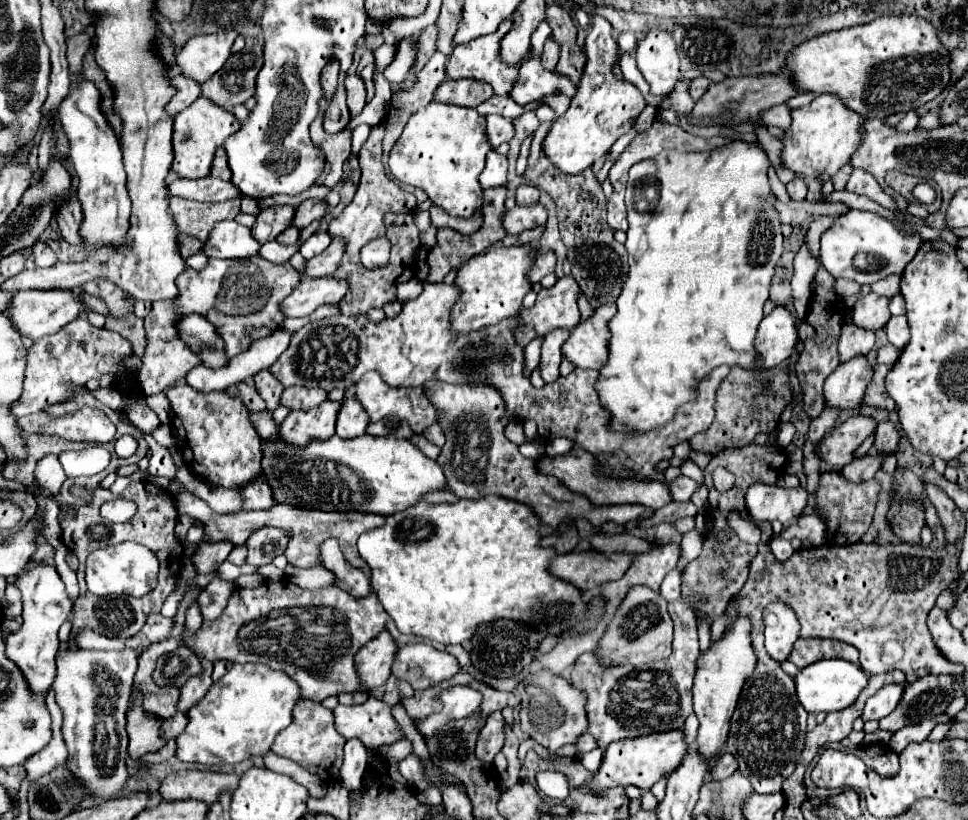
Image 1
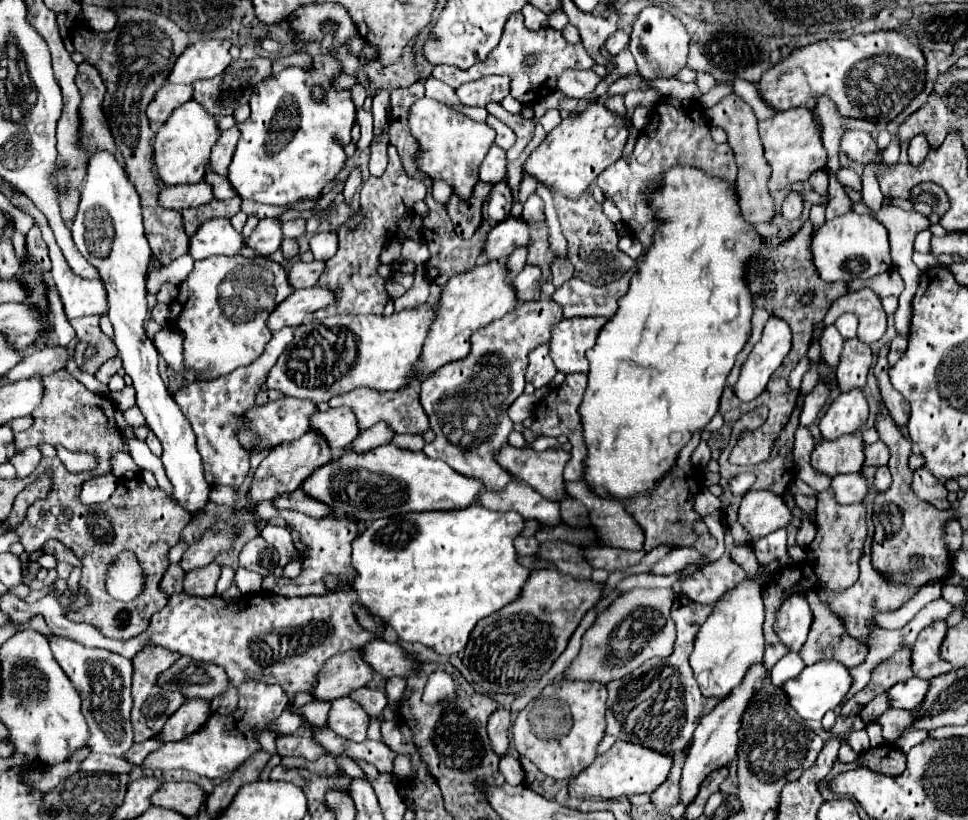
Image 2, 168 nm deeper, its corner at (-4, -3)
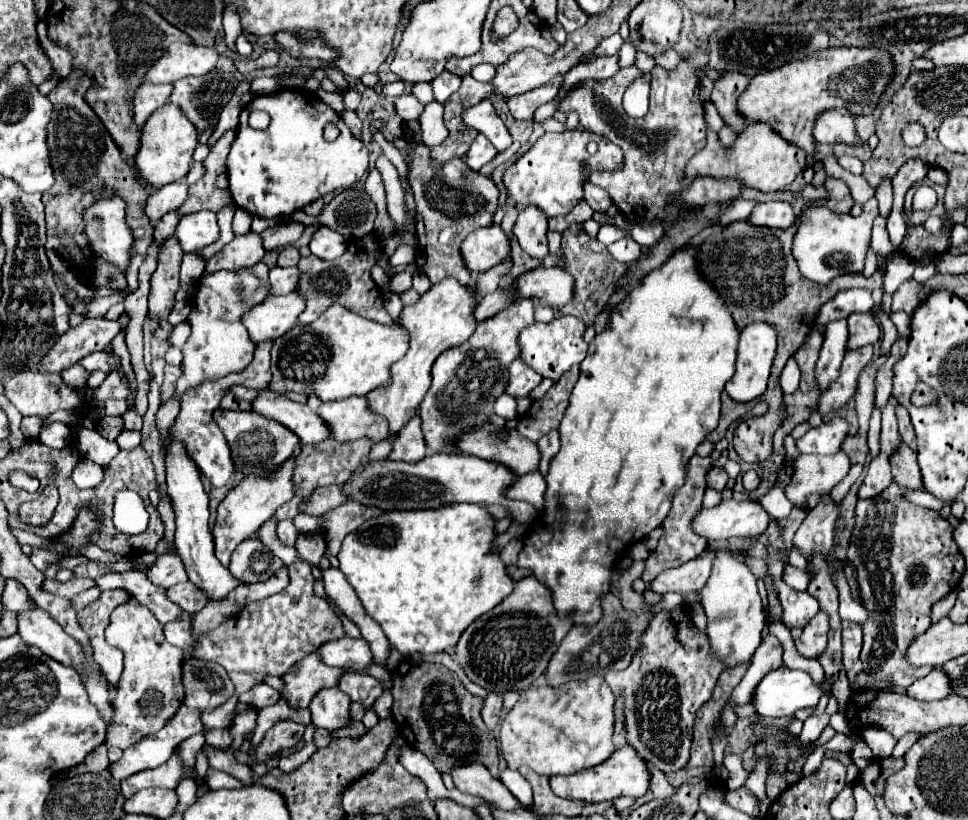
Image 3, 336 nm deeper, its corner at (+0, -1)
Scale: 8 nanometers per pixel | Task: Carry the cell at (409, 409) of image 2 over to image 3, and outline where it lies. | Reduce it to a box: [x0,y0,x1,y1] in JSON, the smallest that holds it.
[318,398,388,444]

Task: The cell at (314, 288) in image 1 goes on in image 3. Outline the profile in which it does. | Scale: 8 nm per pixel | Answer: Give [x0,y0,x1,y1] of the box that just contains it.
[242,292,306,344]

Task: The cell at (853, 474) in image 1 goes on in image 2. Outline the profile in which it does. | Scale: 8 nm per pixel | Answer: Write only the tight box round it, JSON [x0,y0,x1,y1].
[832,474,868,504]

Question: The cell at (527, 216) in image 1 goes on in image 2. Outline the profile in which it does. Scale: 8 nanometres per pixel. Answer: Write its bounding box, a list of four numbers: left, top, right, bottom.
[484,216,530,262]

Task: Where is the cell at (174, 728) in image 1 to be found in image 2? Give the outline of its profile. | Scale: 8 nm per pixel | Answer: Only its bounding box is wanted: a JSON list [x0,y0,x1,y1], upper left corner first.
[122,738,164,764]

